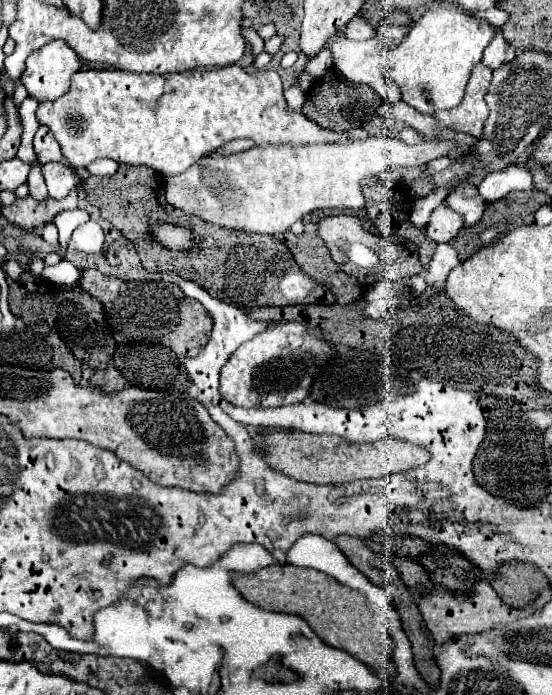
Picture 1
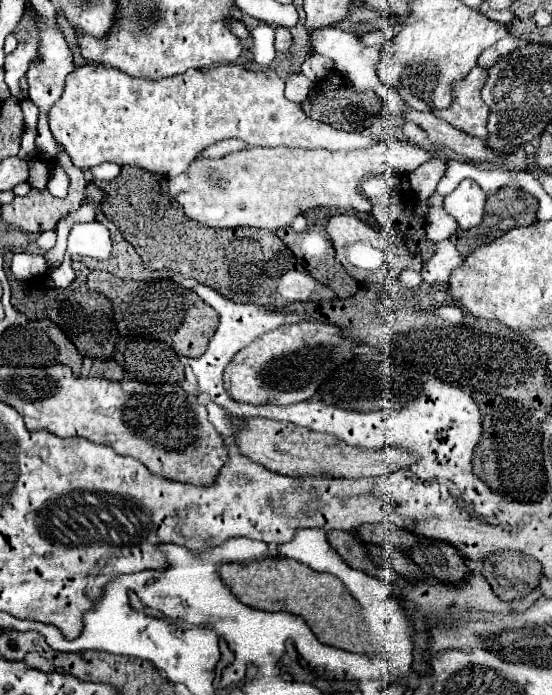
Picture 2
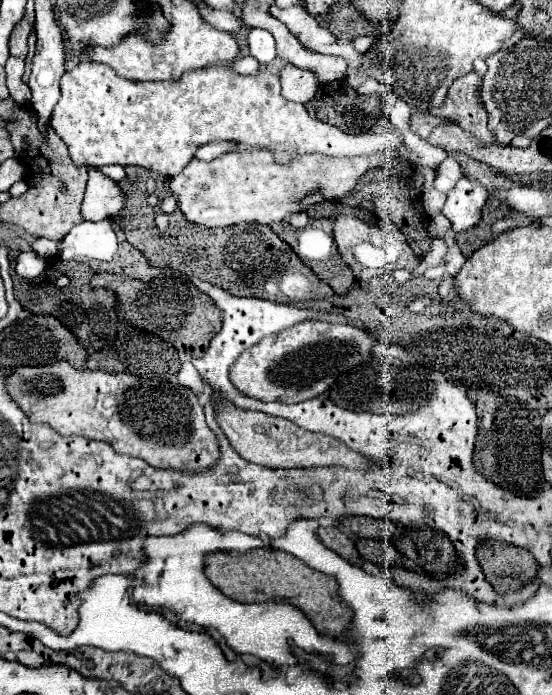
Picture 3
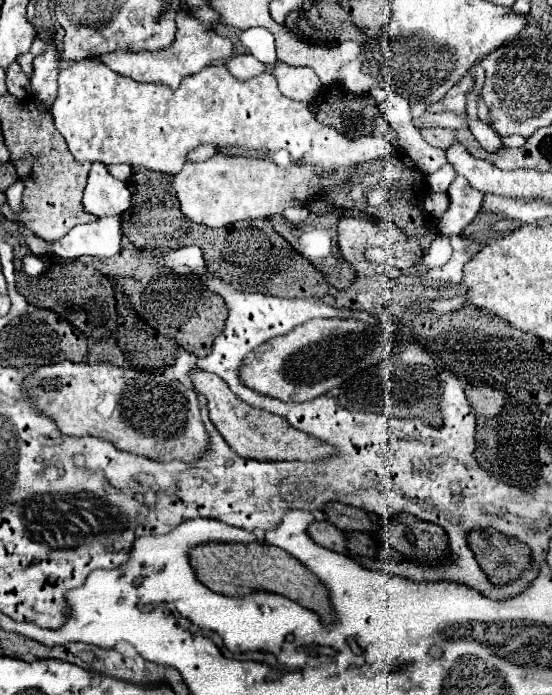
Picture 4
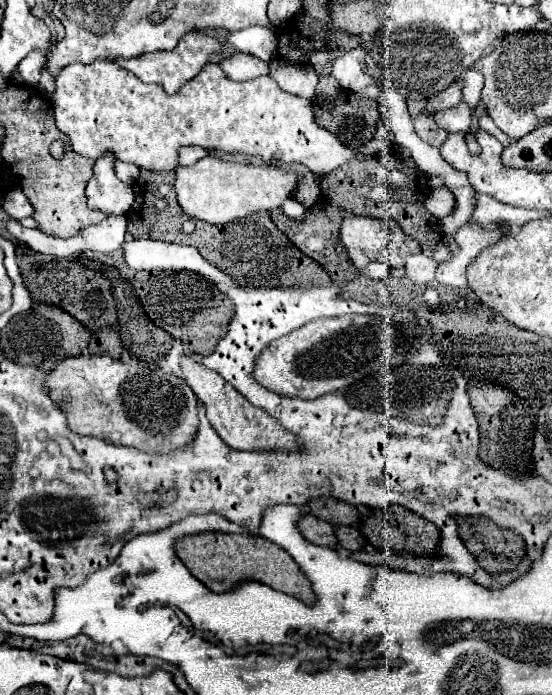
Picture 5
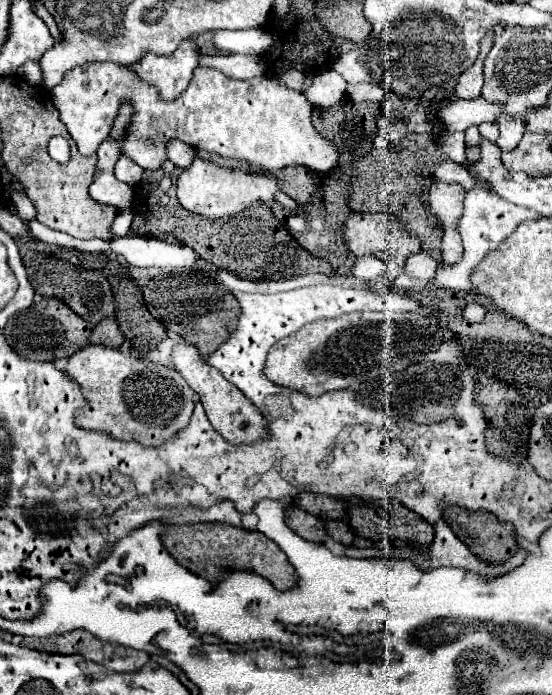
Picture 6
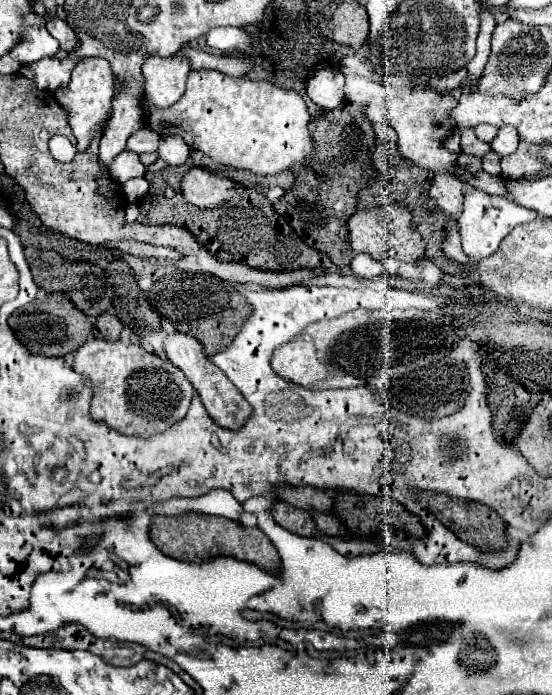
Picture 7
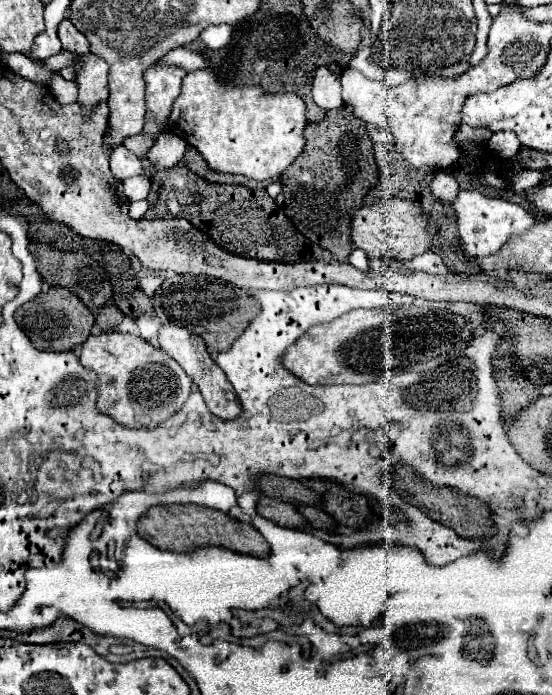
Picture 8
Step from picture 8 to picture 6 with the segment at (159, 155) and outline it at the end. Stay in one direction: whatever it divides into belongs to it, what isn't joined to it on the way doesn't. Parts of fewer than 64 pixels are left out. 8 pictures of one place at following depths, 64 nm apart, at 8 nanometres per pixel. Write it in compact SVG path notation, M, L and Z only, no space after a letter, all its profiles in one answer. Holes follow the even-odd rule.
M170 142L168 144L168 158L174 166L188 168L192 164L192 160L196 158L196 150L188 144L182 144L182 142Z

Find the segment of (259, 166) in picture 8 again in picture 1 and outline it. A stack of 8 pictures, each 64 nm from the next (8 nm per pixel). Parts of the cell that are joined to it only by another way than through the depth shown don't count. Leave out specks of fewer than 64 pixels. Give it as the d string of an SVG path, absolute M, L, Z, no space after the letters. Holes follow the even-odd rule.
M238 64L216 70L188 70L162 76L132 74L124 70L80 70L72 76L70 92L58 100L40 104L36 118L42 126L50 128L64 158L74 168L86 168L96 158L112 158L122 164L148 166L166 176L184 172L200 158L236 138L252 138L258 146L348 142L348 134L330 132L298 112L288 112L282 96L282 82L274 70L248 74Z

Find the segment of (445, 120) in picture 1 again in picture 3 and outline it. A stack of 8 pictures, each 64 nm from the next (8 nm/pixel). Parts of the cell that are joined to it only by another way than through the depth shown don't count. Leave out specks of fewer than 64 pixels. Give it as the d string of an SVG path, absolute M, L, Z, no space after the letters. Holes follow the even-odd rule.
M476 72L458 78L448 90L446 104L440 108L432 108L430 114L448 118L460 128L472 132L478 140L486 144L494 144L494 136L486 126L488 112L476 94L478 86L480 86L480 78Z

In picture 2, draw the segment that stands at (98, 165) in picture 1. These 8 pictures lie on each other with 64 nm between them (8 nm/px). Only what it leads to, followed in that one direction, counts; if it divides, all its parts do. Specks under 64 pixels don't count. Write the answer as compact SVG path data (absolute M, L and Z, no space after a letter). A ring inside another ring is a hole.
M108 162L108 164L100 164L100 166L92 168L90 172L92 172L92 176L94 176L96 180L112 180L112 178L116 178L116 176L118 176L120 166L118 166L118 164Z

